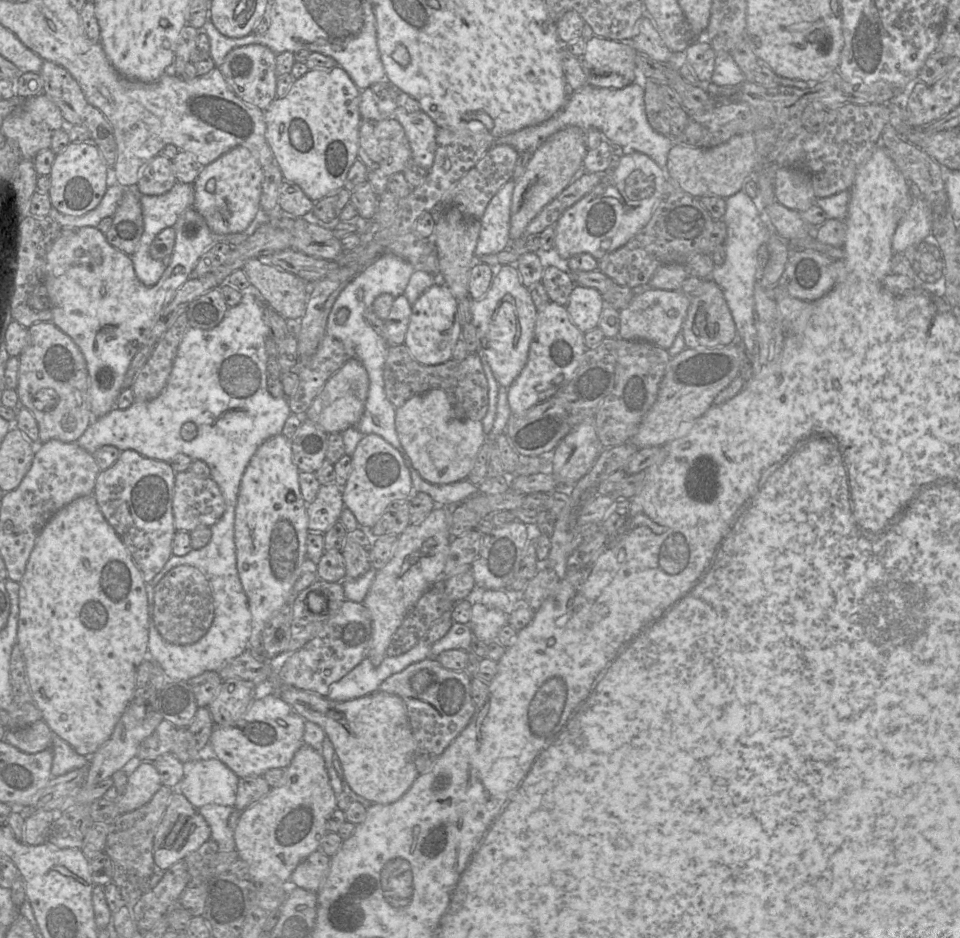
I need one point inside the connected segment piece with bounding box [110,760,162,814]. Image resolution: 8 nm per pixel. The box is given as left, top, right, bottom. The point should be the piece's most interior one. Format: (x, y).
(145, 781)

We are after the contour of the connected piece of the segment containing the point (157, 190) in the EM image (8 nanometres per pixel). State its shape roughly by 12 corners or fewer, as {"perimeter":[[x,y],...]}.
{"perimeter":[[160,151],[141,170],[136,189],[158,196],[177,182],[173,161]]}

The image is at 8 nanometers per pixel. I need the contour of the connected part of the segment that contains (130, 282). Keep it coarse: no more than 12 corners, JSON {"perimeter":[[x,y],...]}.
{"perimeter":[[194,207],[151,287],[98,228],[47,255],[52,323],[83,354],[93,419],[201,255],[237,246]]}

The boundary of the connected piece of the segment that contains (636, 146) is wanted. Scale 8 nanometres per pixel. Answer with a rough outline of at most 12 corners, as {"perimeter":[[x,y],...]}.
{"perimeter":[[642,79],[569,91],[548,120],[496,138],[534,153],[570,126],[597,129],[667,172],[674,139],[645,111]]}

